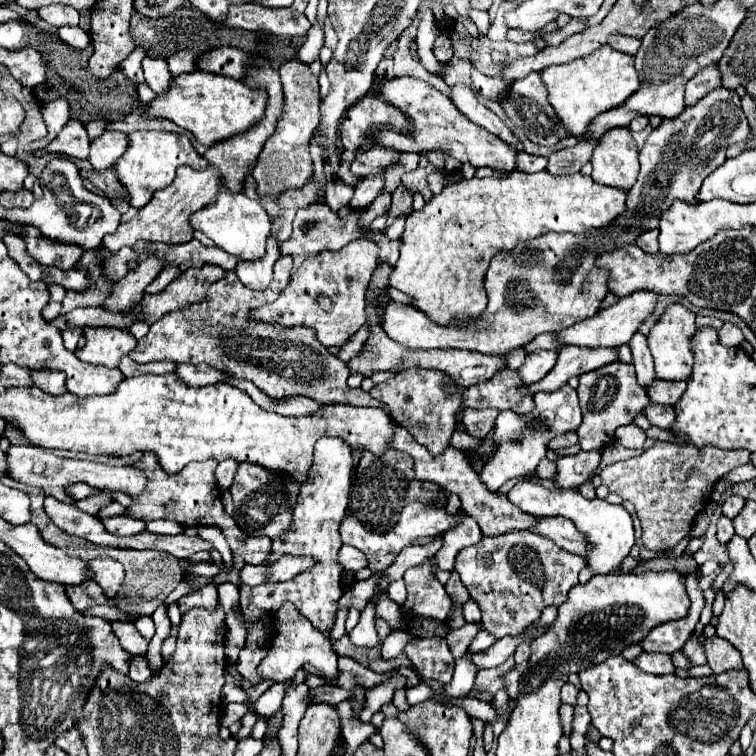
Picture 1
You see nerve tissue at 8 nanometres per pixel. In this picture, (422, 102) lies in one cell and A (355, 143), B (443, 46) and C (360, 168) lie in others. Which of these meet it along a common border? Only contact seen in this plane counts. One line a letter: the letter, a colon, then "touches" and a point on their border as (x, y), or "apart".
A: touches (389, 127)
B: apart
C: touches (387, 146)

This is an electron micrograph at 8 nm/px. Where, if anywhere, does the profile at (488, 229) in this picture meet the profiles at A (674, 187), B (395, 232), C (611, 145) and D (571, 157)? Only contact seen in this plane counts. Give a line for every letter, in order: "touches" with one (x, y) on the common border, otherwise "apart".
A: touches (537, 237)
B: touches (404, 227)
C: touches (608, 185)
D: touches (560, 175)

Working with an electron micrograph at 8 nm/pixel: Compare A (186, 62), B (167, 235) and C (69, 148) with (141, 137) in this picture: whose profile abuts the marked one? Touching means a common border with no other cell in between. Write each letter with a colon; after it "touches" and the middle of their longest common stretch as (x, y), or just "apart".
A: apart
B: touches (175, 175)
C: apart

